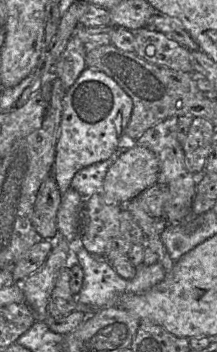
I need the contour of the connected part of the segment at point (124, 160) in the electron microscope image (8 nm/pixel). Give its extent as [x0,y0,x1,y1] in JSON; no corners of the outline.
[100,143,159,206]

